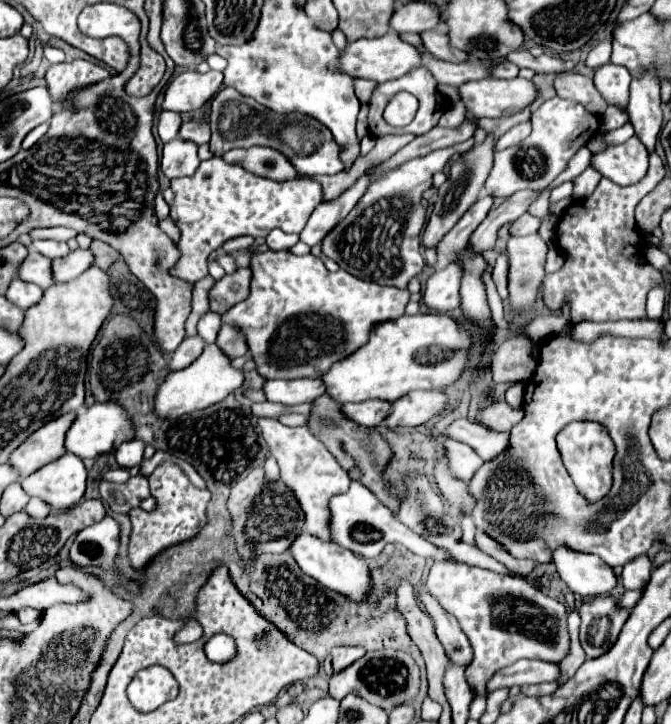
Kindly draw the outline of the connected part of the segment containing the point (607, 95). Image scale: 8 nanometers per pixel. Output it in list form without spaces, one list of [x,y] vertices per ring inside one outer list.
[[[602,65],[594,73],[594,85],[602,93],[606,103],[616,105],[624,111],[628,107],[630,83],[632,83],[632,77],[628,75],[628,69],[620,65]]]

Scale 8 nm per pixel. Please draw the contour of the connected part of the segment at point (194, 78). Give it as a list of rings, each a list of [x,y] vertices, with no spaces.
[[[184,71],[168,83],[162,107],[176,113],[196,111],[204,107],[220,91],[222,79],[224,77],[220,71]]]

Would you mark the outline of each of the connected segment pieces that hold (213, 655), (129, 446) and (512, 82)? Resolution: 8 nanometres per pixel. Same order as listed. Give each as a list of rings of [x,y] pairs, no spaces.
[[[214,635],[206,643],[206,655],[212,661],[230,661],[230,655],[236,655],[234,639],[228,635]]]
[[[138,439],[128,441],[122,447],[118,447],[118,451],[116,451],[118,465],[126,467],[126,469],[130,469],[134,465],[140,465],[142,459],[144,459],[144,447],[146,447],[144,441],[138,441]]]
[[[522,77],[480,79],[460,85],[460,97],[474,117],[508,117],[520,113],[538,99],[540,89]]]

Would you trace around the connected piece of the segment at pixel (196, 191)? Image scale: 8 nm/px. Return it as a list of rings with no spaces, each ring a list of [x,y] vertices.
[[[212,157],[202,161],[198,171],[190,177],[172,179],[174,203],[170,207],[170,217],[180,229],[178,247],[182,251],[180,261],[170,275],[188,279],[196,283],[208,275],[208,257],[212,251],[220,249],[228,239],[240,235],[266,237],[272,229],[282,229],[286,233],[300,233],[322,201],[322,187],[310,177],[298,175],[294,181],[276,183],[246,171],[240,165],[230,165],[222,157]]]

